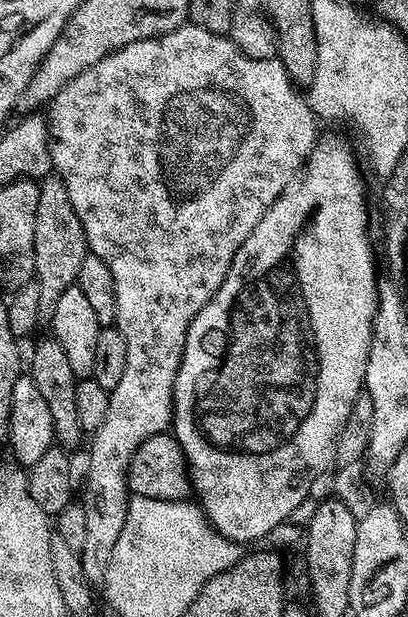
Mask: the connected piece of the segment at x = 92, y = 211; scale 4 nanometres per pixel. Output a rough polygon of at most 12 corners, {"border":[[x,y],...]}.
{"border":[[187,24],[48,107],[116,288],[82,567],[174,417],[194,317],[320,137],[277,58]]}

